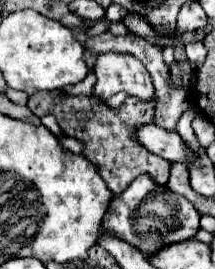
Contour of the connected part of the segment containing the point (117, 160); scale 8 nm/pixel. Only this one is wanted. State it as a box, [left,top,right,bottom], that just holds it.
[27,93,171,195]

